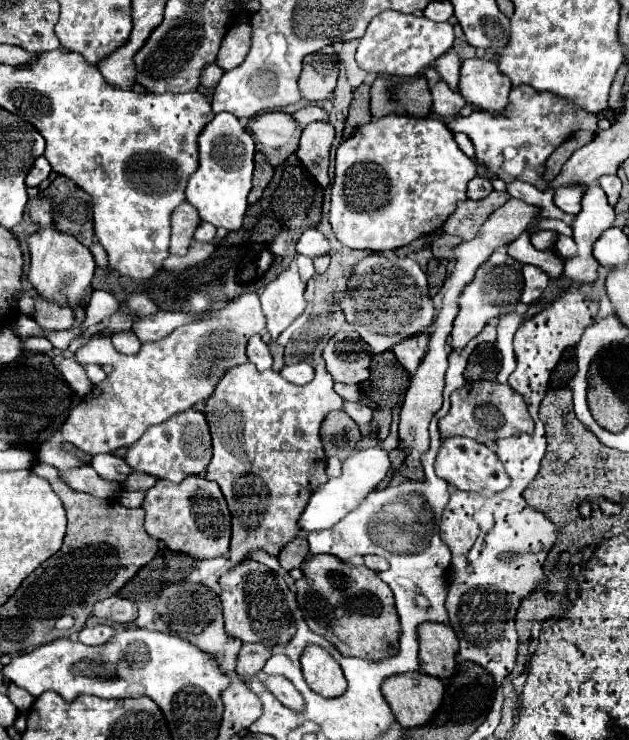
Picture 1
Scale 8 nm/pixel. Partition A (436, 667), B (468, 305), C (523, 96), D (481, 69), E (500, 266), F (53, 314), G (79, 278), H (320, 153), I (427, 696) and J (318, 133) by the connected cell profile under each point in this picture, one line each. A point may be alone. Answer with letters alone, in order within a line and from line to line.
A
B E
C
D
F
G
H J
I

